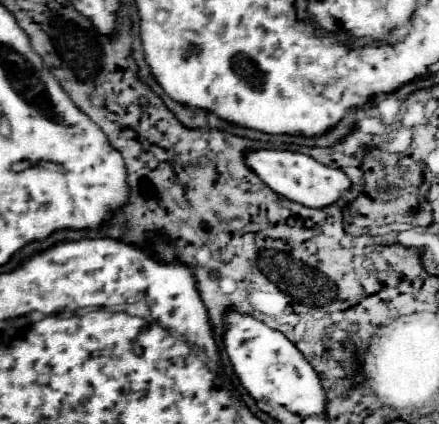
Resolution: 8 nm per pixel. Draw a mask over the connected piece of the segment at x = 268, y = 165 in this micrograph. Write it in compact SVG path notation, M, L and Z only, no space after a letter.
M257 150L249 152L245 158L247 166L277 194L289 198L307 208L325 208L341 198L345 190L351 188L349 176L339 168L329 168L305 154L287 150Z

